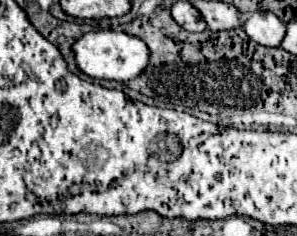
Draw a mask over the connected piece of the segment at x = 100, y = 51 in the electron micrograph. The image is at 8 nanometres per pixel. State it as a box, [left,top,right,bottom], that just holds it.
[72,30,148,82]

